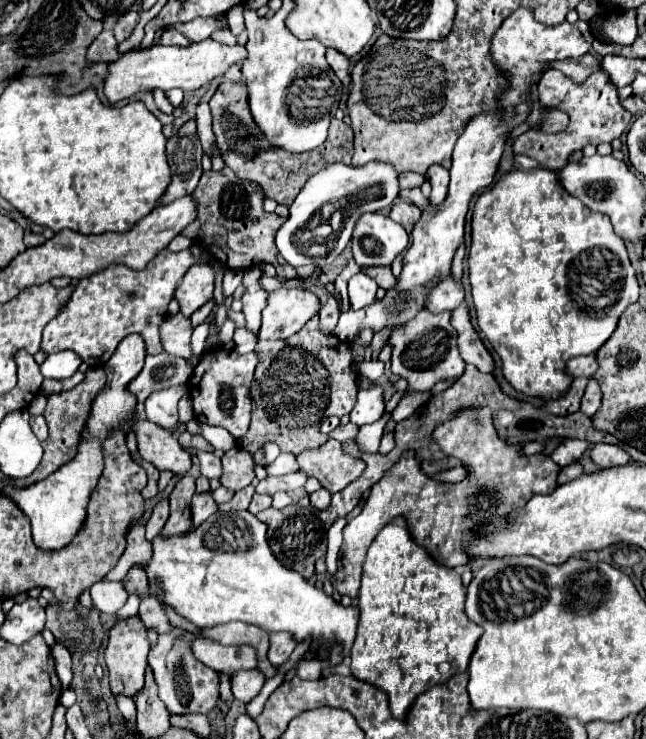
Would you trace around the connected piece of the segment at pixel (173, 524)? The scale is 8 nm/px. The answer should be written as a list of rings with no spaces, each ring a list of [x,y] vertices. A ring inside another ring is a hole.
[[[184,475],[170,493],[170,517],[162,529],[162,537],[184,535],[190,529],[190,501],[194,495],[194,477]]]

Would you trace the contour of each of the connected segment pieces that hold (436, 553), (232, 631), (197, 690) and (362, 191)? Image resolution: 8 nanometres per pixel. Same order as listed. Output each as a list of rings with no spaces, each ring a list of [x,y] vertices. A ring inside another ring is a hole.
[[[464,407],[460,409],[460,413],[456,413],[452,419],[436,425],[436,429],[432,431],[432,441],[440,447],[440,451],[448,457],[456,457],[462,461],[462,467],[466,469],[466,477],[458,483],[446,483],[446,481],[436,481],[432,477],[428,477],[422,467],[420,461],[416,459],[416,451],[408,449],[404,451],[404,455],[398,459],[398,463],[394,463],[384,477],[372,485],[370,495],[366,499],[366,503],[362,505],[362,511],[344,527],[344,545],[338,553],[338,571],[332,577],[332,585],[338,589],[340,595],[348,595],[348,597],[356,597],[358,589],[360,589],[360,577],[362,577],[362,563],[366,559],[366,551],[370,547],[370,543],[374,541],[374,537],[380,533],[380,529],[392,521],[398,515],[408,517],[408,529],[410,535],[416,539],[418,545],[422,545],[438,563],[446,565],[446,567],[462,567],[462,565],[472,565],[472,557],[468,555],[468,551],[464,549],[464,539],[470,535],[478,535],[478,537],[486,537],[492,535],[500,529],[504,529],[508,525],[508,515],[520,507],[524,507],[532,495],[536,493],[552,493],[558,487],[558,473],[560,467],[546,457],[544,453],[536,453],[536,455],[524,455],[522,453],[522,443],[506,443],[496,435],[496,429],[492,425],[492,411],[488,407]]]
[[[234,621],[234,623],[226,623],[226,625],[216,625],[212,629],[204,629],[206,637],[224,643],[224,645],[242,645],[248,643],[257,651],[258,669],[265,675],[266,679],[272,678],[277,669],[270,666],[267,658],[268,653],[268,633],[264,633],[262,629],[242,623],[242,621]]]
[[[172,627],[168,633],[158,635],[158,643],[148,653],[148,663],[158,683],[158,695],[170,713],[208,713],[220,699],[220,673],[200,663],[192,653],[192,643],[202,639],[200,633],[188,633]]]
[[[368,163],[364,167],[352,167],[352,165],[328,165],[326,169],[318,171],[314,177],[308,179],[308,183],[304,185],[304,189],[298,193],[298,197],[294,199],[294,203],[290,205],[290,217],[286,219],[286,223],[278,229],[276,233],[276,247],[280,251],[280,255],[292,265],[292,267],[298,267],[298,265],[308,265],[308,263],[316,263],[316,265],[326,265],[330,263],[344,247],[346,243],[350,241],[350,235],[352,235],[352,225],[356,221],[356,217],[360,213],[366,213],[366,211],[380,211],[380,209],[387,209],[392,206],[392,201],[396,199],[398,195],[398,173],[390,167],[390,165],[384,165],[384,163]],[[340,201],[346,201],[346,211],[344,213],[344,225],[342,225],[342,231],[340,231],[340,237],[336,239],[336,245],[334,245],[334,251],[330,251],[326,257],[308,257],[304,255],[298,247],[296,247],[296,241],[294,241],[294,235],[304,229],[308,225],[308,221],[312,219],[314,213],[318,213],[322,209],[322,205],[326,203],[340,203]]]

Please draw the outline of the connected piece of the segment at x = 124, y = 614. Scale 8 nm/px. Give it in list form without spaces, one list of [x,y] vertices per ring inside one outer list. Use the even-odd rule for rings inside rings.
[[[130,595],[130,597],[128,597],[128,601],[126,601],[126,605],[116,613],[118,621],[122,621],[122,619],[128,619],[128,617],[136,615],[136,613],[138,613],[138,605],[140,605],[138,595]]]

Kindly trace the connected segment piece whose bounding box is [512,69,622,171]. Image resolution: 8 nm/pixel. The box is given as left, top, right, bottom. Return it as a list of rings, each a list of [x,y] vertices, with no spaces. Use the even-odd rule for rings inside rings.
[[[548,69],[548,73],[540,79],[540,97],[544,107],[556,107],[570,115],[568,129],[554,135],[544,135],[538,131],[530,131],[530,137],[518,137],[512,143],[514,153],[524,153],[540,163],[540,167],[548,169],[562,169],[568,161],[568,157],[576,149],[584,149],[586,145],[600,145],[610,143],[612,139],[622,135],[622,105],[618,99],[618,87],[610,81],[608,73],[604,69],[592,73],[584,85],[576,85],[572,79],[568,79],[564,73],[556,69]]]

